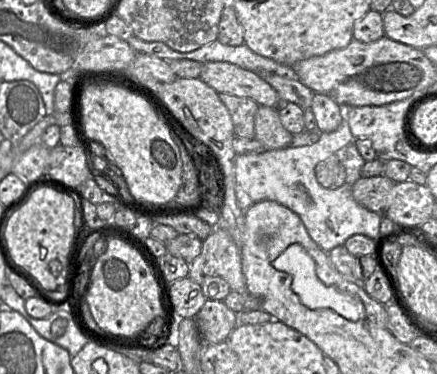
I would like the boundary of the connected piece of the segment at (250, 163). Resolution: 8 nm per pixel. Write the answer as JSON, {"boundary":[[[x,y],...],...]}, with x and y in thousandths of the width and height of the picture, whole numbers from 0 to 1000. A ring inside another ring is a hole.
{"boundary":[[[785,297],[776,340],[762,353],[737,353],[716,388],[611,401],[588,414],[545,414],[538,428],[540,537],[554,561],[568,561],[579,545],[606,535],[657,553],[689,583],[707,631],[748,676],[787,655],[812,626],[838,628],[858,642],[876,631],[870,628],[874,572],[831,553],[805,521],[805,497],[826,476],[826,452],[835,433],[810,382],[794,302]],[[762,412],[773,414],[789,449],[792,481],[776,503],[746,505],[728,489],[721,447]]]}

